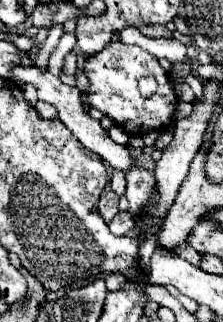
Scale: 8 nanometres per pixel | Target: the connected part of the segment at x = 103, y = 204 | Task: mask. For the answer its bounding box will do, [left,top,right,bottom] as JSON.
[98,191,118,223]

